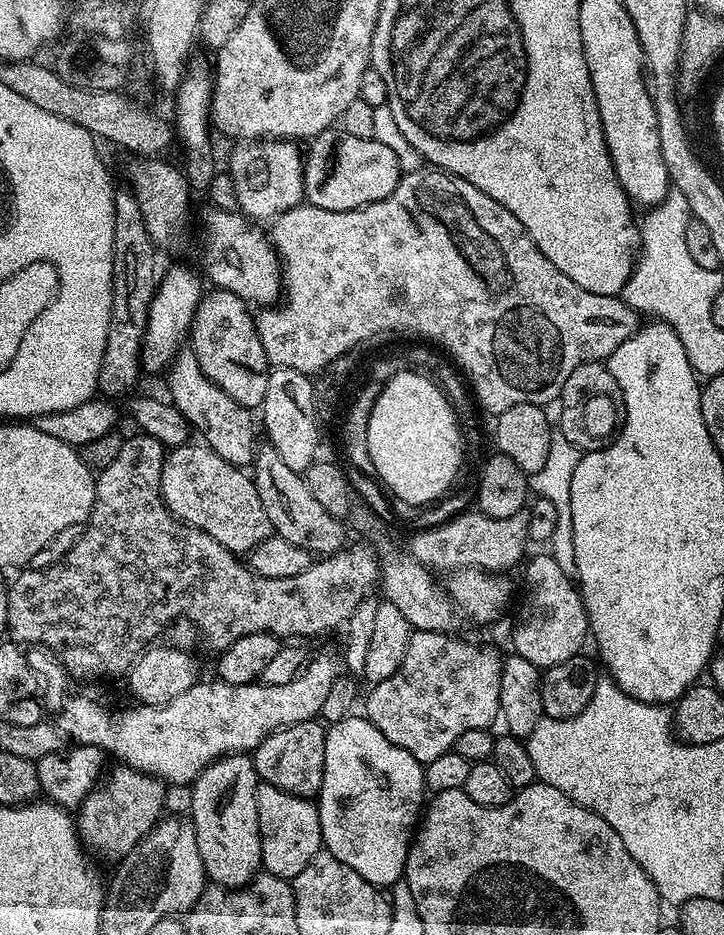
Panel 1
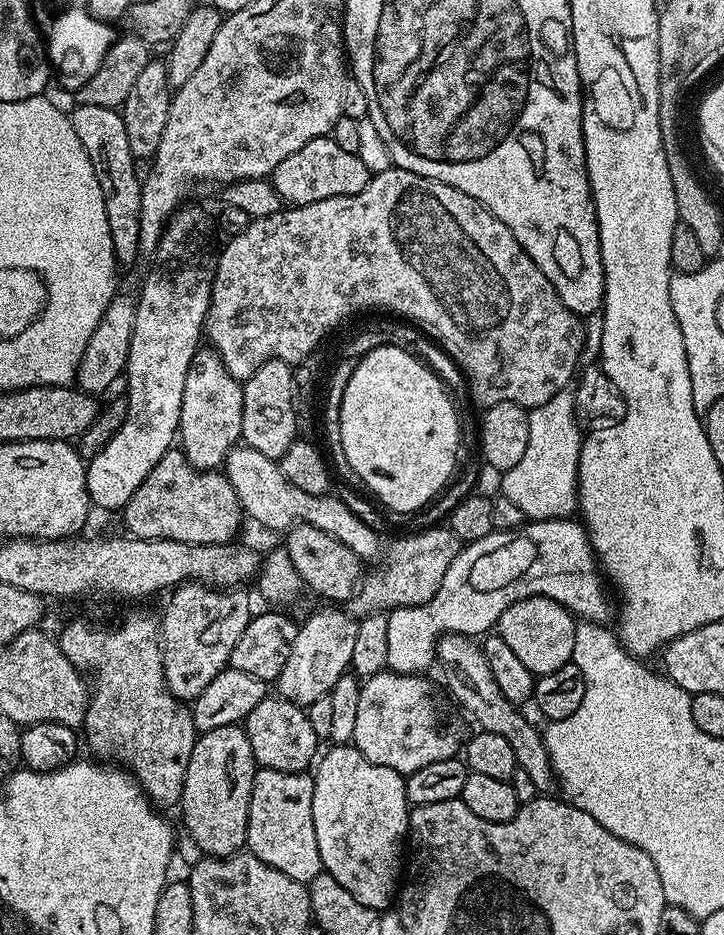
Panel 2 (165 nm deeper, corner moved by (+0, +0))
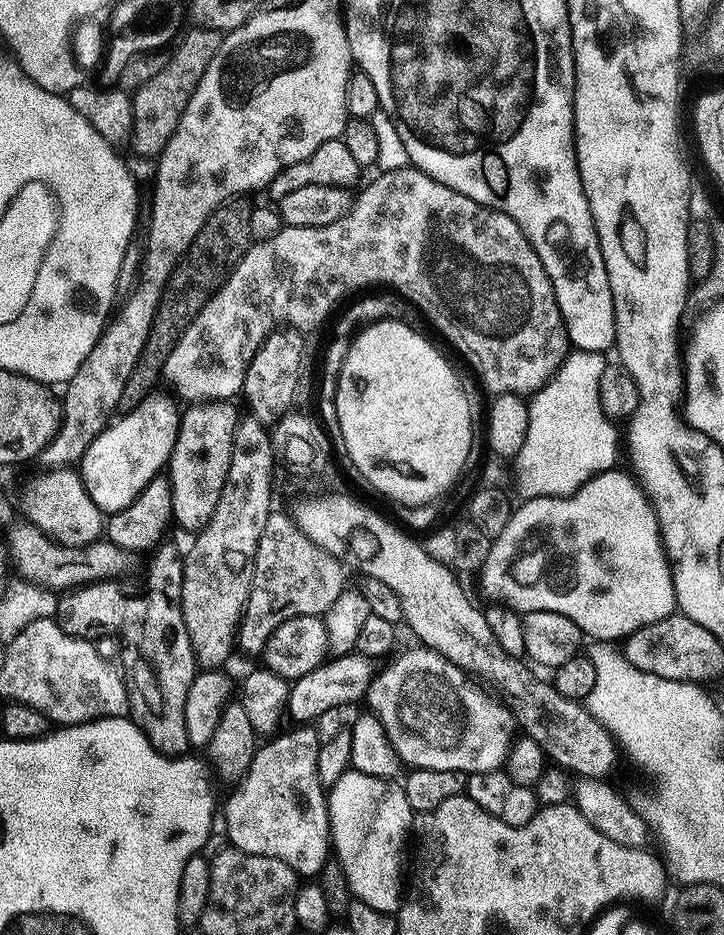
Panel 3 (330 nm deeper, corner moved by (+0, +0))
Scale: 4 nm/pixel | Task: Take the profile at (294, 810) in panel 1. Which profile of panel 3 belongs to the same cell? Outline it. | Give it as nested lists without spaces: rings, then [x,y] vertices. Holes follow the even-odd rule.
[[[296,726],[293,732],[284,732],[281,736],[273,738],[269,744],[261,743],[256,749],[256,753],[252,755],[252,761],[248,767],[248,771],[244,774],[242,781],[239,783],[240,790],[228,802],[228,836],[232,839],[231,847],[233,849],[249,852],[255,856],[269,856],[270,858],[278,858],[282,862],[286,862],[301,877],[312,878],[320,874],[325,864],[330,860],[330,829],[328,826],[328,798],[326,795],[325,785],[320,783],[318,770],[318,756],[320,750],[320,739],[316,737],[316,729],[312,726]]]

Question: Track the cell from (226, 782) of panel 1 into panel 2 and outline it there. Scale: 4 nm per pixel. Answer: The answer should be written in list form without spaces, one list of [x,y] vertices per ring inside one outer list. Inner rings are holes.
[[[240,724],[218,726],[214,730],[197,735],[196,745],[190,754],[190,766],[186,766],[186,778],[182,786],[178,811],[184,815],[184,824],[204,856],[235,856],[247,845],[250,794],[257,767],[254,754],[250,750],[250,738]]]

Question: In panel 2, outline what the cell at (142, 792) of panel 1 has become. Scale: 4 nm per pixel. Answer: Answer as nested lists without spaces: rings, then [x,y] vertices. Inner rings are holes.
[[[132,612],[117,628],[91,624],[88,620],[72,620],[61,630],[58,643],[62,654],[70,658],[73,666],[90,677],[91,688],[82,736],[88,739],[88,748],[93,752],[91,755],[115,762],[131,772],[153,805],[161,809],[171,804],[172,807],[179,805],[186,766],[190,766],[190,754],[196,745],[198,733],[191,707],[169,690],[164,677],[164,649],[157,617],[152,617],[148,612]]]

